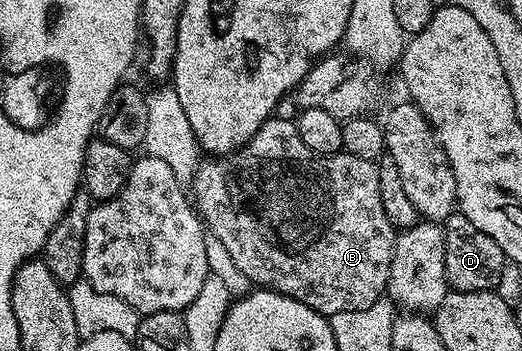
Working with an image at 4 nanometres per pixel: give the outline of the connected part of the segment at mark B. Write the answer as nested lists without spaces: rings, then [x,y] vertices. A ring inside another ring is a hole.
[[[272,118],[263,123],[249,138],[249,142],[241,145],[236,152],[228,152],[222,158],[207,158],[199,165],[195,172],[193,189],[193,207],[199,213],[200,220],[203,221],[206,231],[210,235],[216,236],[225,245],[225,250],[229,250],[229,258],[233,258],[233,266],[249,278],[252,285],[263,290],[280,292],[313,310],[317,310],[322,316],[331,317],[345,311],[361,311],[373,306],[375,302],[385,296],[387,290],[387,279],[389,278],[389,262],[393,258],[395,249],[395,237],[397,230],[385,218],[385,210],[381,207],[381,182],[379,181],[379,165],[374,160],[357,158],[350,156],[348,152],[338,152],[332,156],[322,156],[313,154],[305,142],[301,142],[301,134],[297,130],[295,120],[279,120]]]

